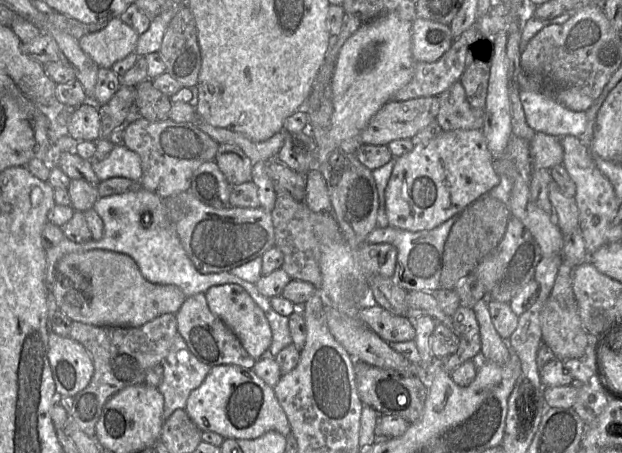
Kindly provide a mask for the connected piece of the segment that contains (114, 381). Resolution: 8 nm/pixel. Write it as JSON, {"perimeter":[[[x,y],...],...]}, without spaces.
{"perimeter":[[[167,313],[139,327],[95,326],[73,321],[69,337],[81,343],[89,352],[94,373],[86,388],[73,397],[72,418],[90,437],[106,401],[120,390],[145,382],[147,372],[167,356],[177,334],[176,315]]]}

